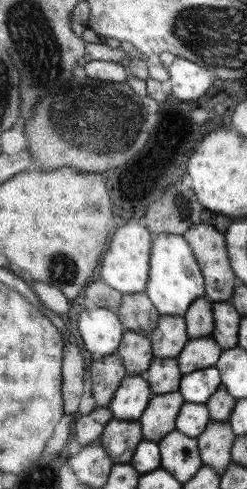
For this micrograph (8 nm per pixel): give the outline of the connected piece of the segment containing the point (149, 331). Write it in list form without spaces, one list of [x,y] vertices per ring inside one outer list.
[[[147,292],[124,294],[118,311],[126,330],[151,337],[157,329],[162,313],[155,307]]]

